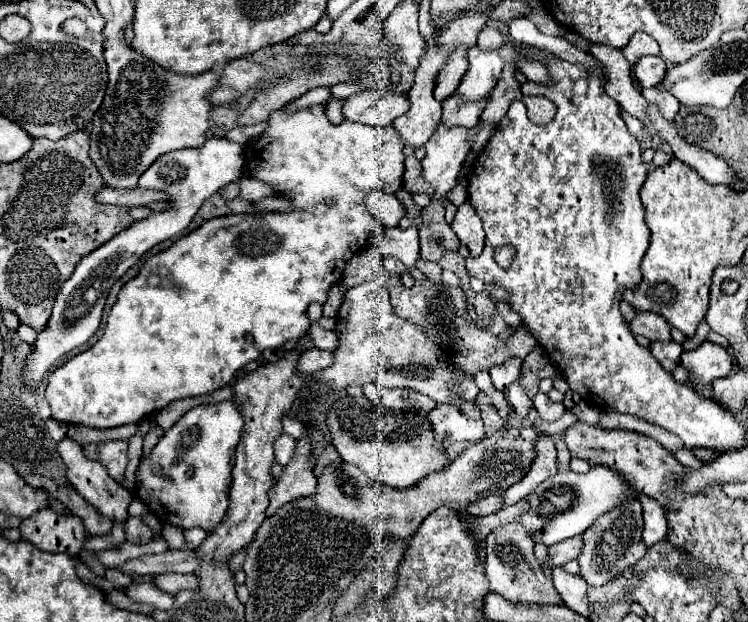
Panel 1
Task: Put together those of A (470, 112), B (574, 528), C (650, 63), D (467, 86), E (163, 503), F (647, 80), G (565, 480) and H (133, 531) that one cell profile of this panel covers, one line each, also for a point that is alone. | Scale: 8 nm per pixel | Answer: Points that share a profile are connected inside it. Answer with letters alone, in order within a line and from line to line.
A
B G
C F
D
E
H

